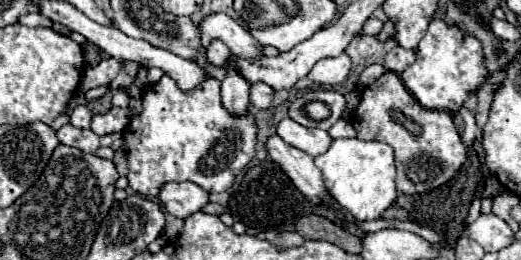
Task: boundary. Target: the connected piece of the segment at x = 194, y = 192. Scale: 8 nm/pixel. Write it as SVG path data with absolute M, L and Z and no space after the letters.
M175 181L163 183L157 197L167 213L181 219L189 217L191 213L197 213L209 201L209 193L203 191L199 185L175 183Z

